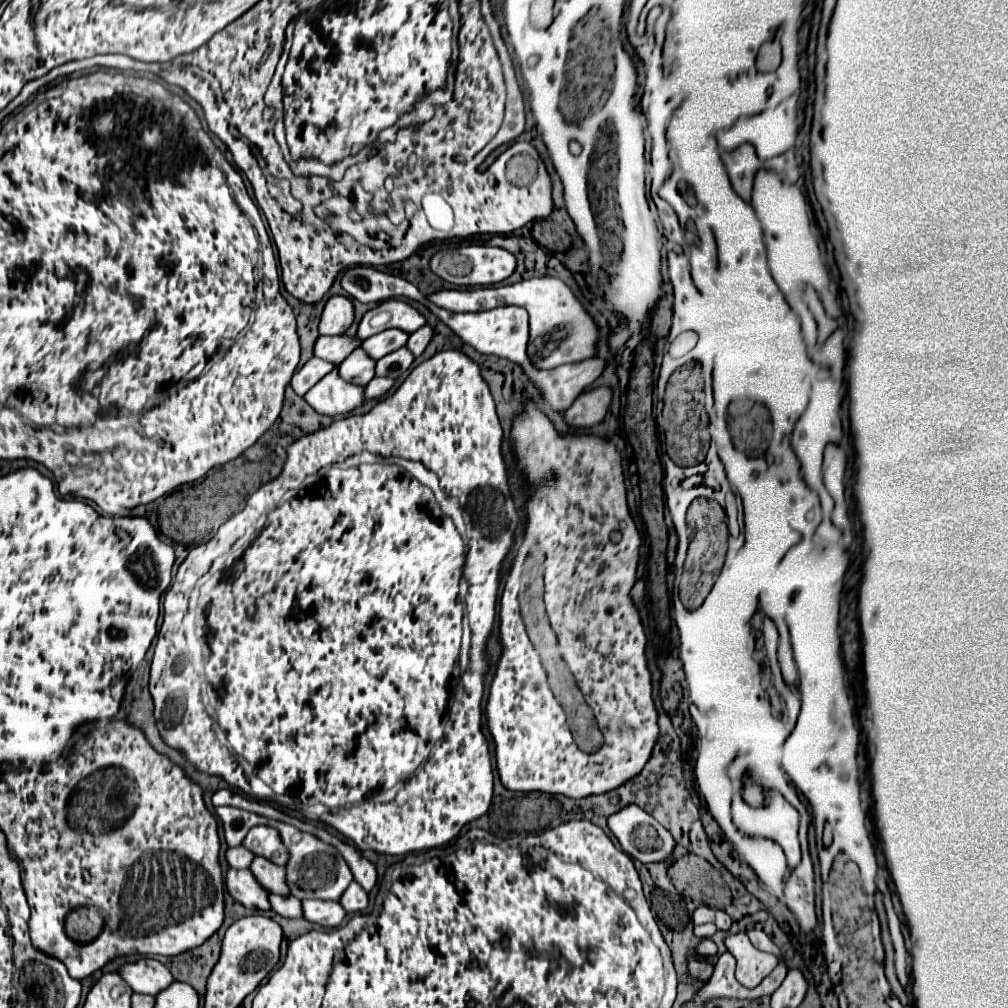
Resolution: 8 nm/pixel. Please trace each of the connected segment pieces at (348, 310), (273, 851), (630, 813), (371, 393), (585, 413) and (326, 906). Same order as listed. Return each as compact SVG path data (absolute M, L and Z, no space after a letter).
M330 297L322 319L320 319L320 335L342 335L354 321L354 305L348 297Z
M266 825L252 827L242 845L246 845L250 851L256 851L256 855L270 859L276 865L288 863L288 849L284 847L284 843L280 843L280 835L272 827Z
M628 805L610 815L608 827L624 853L640 863L664 863L672 857L676 847L672 833L638 805Z
M374 377L374 379L366 385L366 399L382 397L384 393L390 391L392 385L394 385L394 379L388 379L388 377Z
M608 385L584 391L566 409L564 413L566 423L574 427L592 427L604 419L610 403L612 403L612 389Z
M310 899L310 901L304 901L304 917L324 927L338 927L344 921L346 911L340 905L340 901Z

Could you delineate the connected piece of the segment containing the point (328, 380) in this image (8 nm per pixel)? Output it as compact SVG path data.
M334 369L330 375L320 379L304 399L316 413L336 417L350 413L364 403L364 387L344 381Z

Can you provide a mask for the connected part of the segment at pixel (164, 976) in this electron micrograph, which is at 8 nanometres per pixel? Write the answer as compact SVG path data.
M142 957L138 963L128 963L120 969L122 979L134 989L134 993L158 995L172 985L172 973L156 959Z

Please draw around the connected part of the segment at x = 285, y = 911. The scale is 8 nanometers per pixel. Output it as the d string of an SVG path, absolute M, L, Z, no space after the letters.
M270 895L270 901L272 901L272 909L282 915L282 917L302 917L302 901L288 895L288 897L282 897L282 895Z

